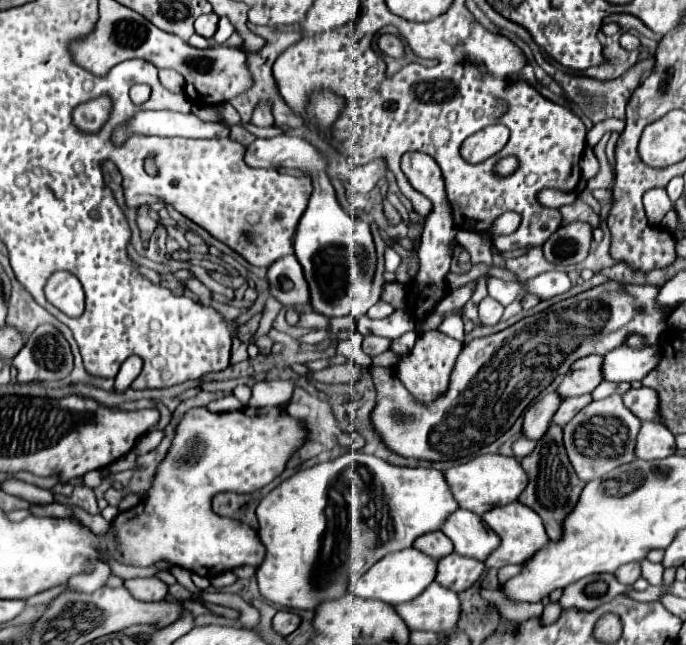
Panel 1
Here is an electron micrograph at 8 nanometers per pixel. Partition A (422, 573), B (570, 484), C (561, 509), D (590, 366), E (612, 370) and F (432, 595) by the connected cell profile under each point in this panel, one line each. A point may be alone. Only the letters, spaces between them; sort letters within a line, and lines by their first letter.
A
B C
D
E
F

